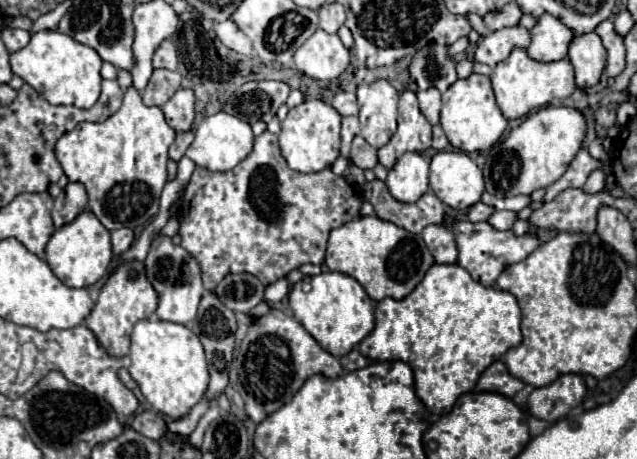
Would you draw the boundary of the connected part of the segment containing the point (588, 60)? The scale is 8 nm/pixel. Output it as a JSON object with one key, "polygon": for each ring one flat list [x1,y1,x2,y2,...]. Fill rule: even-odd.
{"polygon":[[597,33,579,35,571,41,569,61,575,69,577,87,579,89,595,87,601,81,607,63,607,49,603,47]]}

